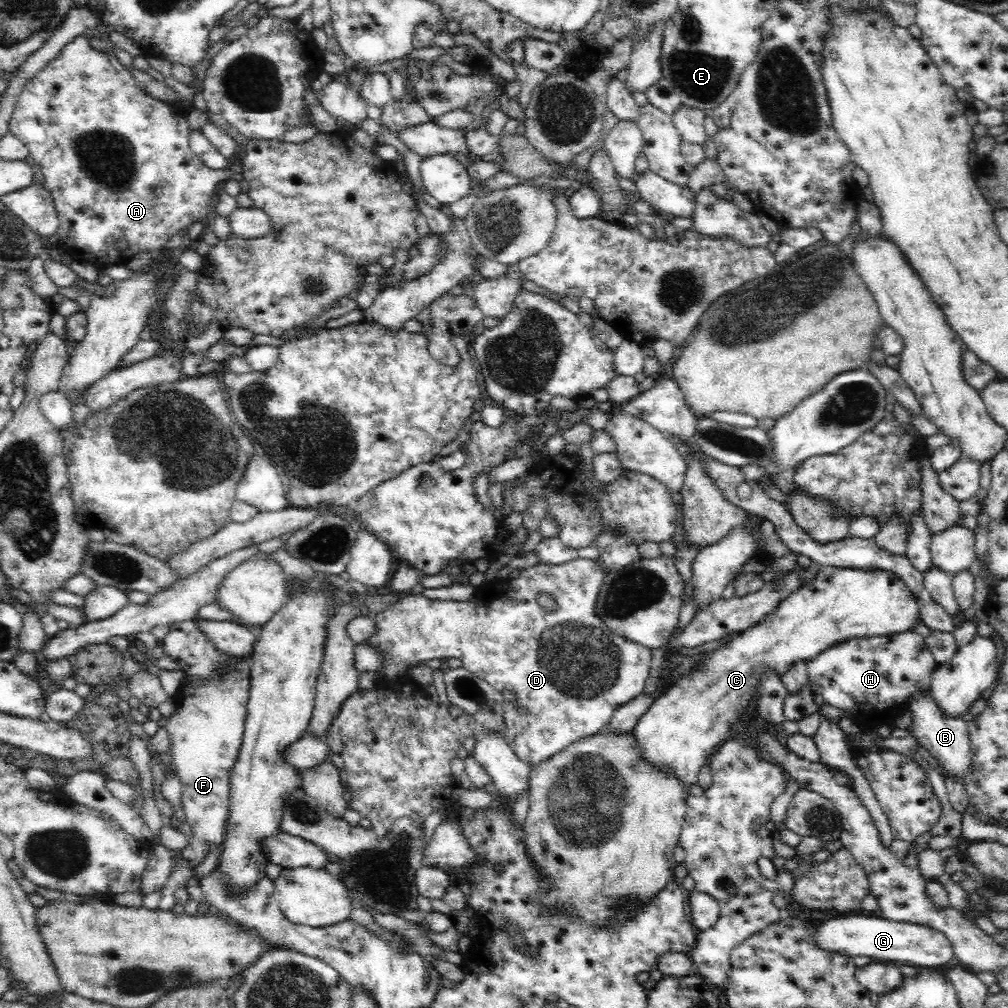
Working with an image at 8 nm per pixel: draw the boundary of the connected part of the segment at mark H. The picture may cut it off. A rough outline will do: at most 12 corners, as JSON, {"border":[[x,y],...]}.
{"border":[[910,631],[842,639],[809,658],[822,703],[892,725],[930,689],[934,659]]}

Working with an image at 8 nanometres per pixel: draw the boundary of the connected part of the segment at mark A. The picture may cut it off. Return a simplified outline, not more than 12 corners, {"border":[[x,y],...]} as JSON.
{"border":[[84,34],[18,94],[59,245],[98,276],[232,171]]}

